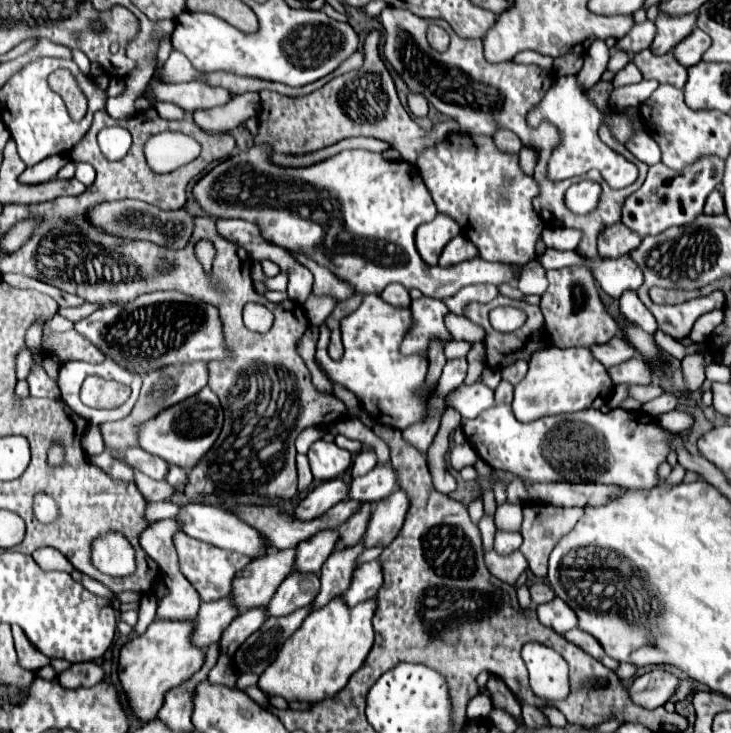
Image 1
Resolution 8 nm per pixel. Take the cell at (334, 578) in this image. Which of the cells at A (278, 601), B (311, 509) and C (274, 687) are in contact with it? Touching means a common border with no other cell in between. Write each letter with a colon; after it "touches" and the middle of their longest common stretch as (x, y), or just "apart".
A: touches (318, 590)
B: apart
C: touches (326, 604)

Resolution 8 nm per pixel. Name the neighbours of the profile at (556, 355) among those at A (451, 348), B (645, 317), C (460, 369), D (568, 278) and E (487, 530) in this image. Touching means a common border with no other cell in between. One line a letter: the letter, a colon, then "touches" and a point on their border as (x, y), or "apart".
A: apart
B: apart
C: apart
D: touches (567, 347)
E: apart

